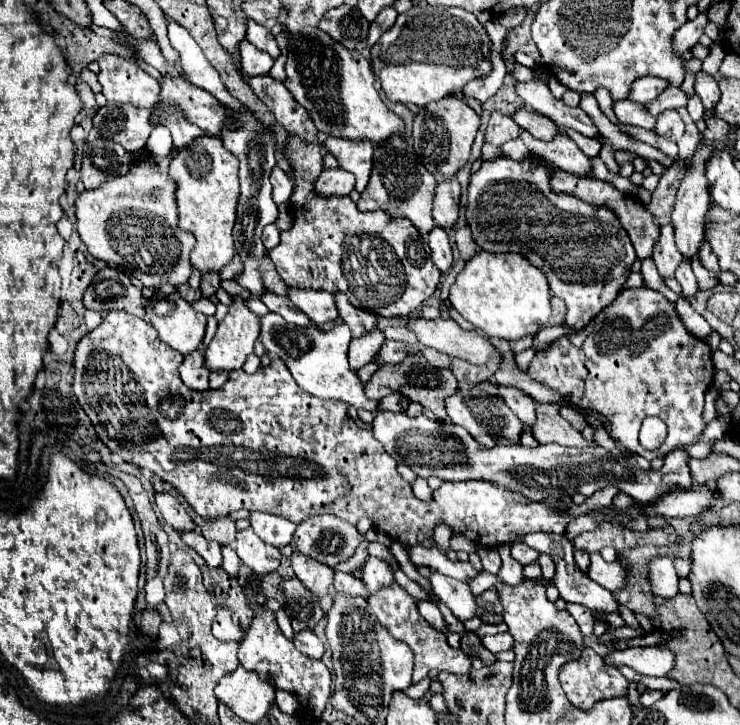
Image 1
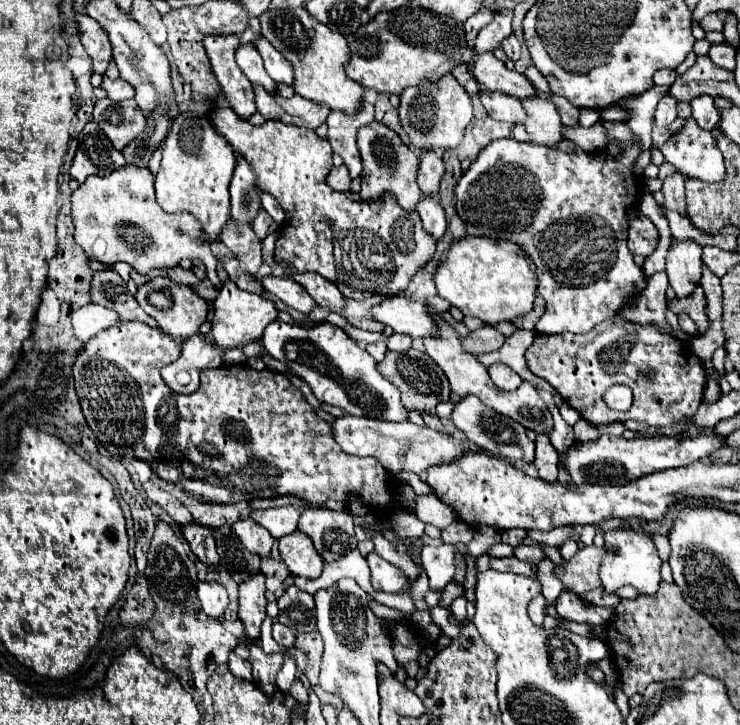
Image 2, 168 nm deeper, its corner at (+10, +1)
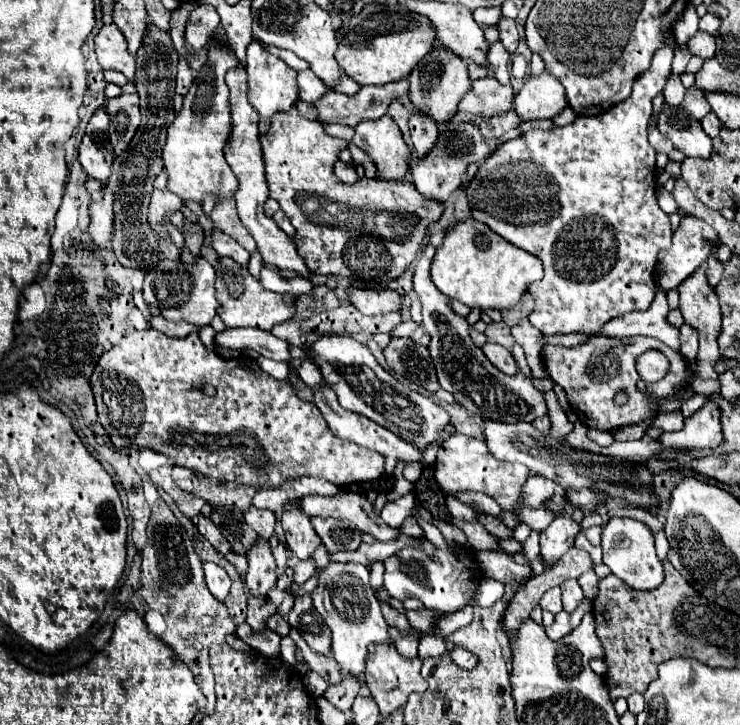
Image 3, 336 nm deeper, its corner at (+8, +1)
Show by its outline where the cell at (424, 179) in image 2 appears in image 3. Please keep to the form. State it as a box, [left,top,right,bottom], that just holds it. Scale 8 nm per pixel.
[410,115,438,159]

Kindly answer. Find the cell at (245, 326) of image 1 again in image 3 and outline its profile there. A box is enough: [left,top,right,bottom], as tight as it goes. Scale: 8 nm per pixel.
[216,259,294,331]

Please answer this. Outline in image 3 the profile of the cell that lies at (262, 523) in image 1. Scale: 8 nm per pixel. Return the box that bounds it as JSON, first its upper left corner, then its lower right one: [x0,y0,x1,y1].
[300,490,400,541]

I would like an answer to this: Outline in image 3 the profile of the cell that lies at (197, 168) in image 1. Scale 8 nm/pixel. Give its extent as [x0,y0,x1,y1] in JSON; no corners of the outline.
[162,45,238,203]

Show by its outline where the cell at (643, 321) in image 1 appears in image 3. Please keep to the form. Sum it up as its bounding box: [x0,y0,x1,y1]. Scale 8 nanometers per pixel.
[542,337,692,431]

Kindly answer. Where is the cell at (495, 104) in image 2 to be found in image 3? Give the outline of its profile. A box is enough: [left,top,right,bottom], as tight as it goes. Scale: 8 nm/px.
[460,75,512,117]

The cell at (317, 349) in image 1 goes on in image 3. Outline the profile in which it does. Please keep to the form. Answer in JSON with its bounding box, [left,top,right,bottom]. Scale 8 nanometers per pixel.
[304,335,450,449]

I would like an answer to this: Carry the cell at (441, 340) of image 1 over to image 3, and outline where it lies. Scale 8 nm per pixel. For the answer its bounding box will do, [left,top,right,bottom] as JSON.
[350,289,404,315]

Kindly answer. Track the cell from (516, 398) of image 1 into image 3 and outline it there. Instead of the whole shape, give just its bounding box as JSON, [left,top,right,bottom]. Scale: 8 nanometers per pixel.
[482,343,518,375]

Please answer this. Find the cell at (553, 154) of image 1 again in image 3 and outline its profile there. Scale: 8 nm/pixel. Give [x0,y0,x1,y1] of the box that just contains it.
[514,73,568,121]

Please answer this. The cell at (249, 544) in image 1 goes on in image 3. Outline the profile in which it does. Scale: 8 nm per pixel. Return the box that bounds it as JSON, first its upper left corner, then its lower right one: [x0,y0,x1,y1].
[244,507,276,541]

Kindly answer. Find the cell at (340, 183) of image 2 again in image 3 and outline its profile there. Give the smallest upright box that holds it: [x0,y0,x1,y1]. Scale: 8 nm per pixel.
[334,161,358,185]

